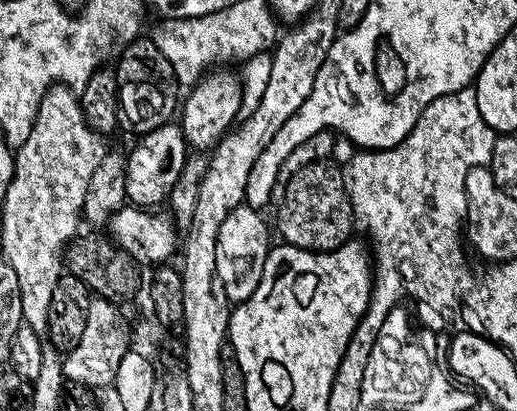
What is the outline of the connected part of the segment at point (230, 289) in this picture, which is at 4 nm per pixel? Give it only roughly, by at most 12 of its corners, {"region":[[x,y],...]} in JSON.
{"region":[[243,205],[220,229],[216,273],[234,305],[256,293],[272,240]]}

